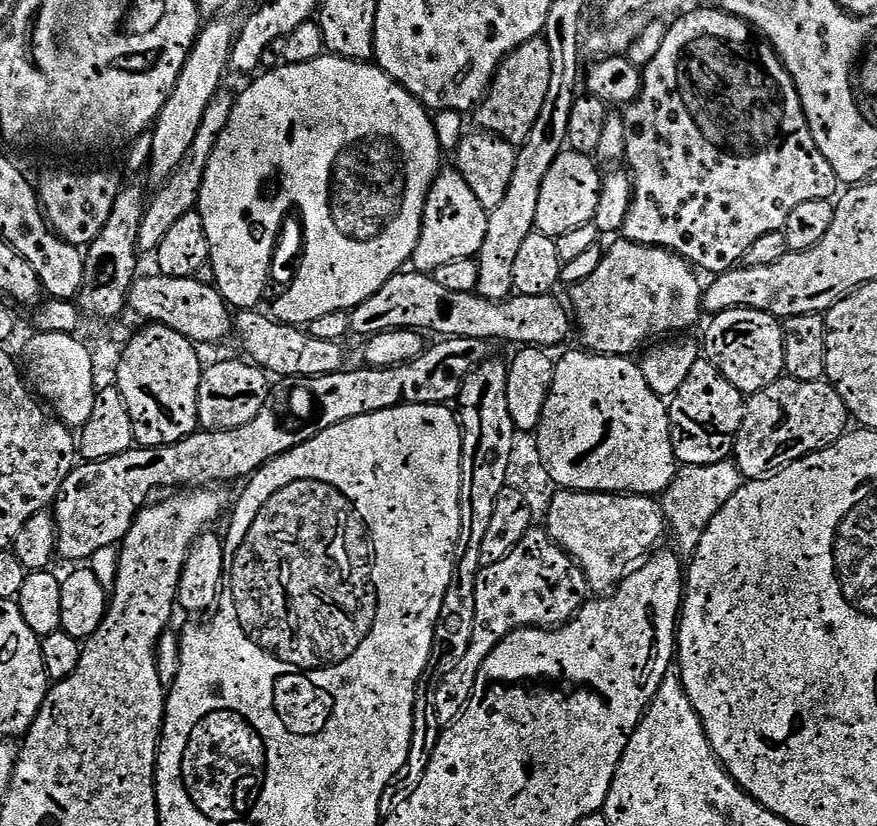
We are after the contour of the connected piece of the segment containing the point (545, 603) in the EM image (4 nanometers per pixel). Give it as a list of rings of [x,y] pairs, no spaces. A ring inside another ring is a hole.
[[[529,530],[504,556],[485,563],[476,576],[474,634],[460,659],[443,673],[442,683],[436,689],[441,705],[459,705],[462,697],[471,692],[482,662],[501,636],[517,626],[548,626],[563,621],[573,611],[574,604],[568,601],[568,595],[572,592],[574,561],[547,531],[536,531]]]

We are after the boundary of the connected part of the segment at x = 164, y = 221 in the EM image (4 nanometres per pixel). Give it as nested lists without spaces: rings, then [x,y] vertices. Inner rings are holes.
[[[222,86],[214,94],[214,98],[210,98],[210,106],[206,106],[206,114],[202,114],[202,126],[198,126],[198,135],[190,145],[186,158],[182,158],[178,170],[168,179],[168,183],[159,185],[157,192],[160,193],[153,200],[151,197],[150,203],[145,207],[144,221],[138,241],[141,253],[155,253],[166,238],[170,226],[174,226],[174,222],[178,222],[178,218],[182,218],[182,214],[193,211],[197,207],[203,176],[206,174],[210,162],[210,154],[214,154],[214,146],[218,146],[218,138],[222,134],[222,130],[226,130],[226,126],[230,122],[230,114],[238,99],[237,89],[228,87]]]

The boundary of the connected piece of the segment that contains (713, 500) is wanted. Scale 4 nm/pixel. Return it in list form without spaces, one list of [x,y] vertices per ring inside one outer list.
[[[720,458],[710,464],[697,464],[677,475],[671,486],[662,493],[662,507],[667,527],[676,535],[675,547],[681,553],[695,552],[714,514],[734,495],[741,483],[742,473],[731,459]]]

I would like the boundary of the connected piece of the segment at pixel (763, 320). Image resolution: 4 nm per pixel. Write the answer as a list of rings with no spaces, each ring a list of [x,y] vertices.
[[[741,306],[717,312],[711,320],[712,325],[708,328],[708,348],[713,352],[711,355],[720,371],[741,392],[745,394],[761,392],[766,386],[770,386],[785,375],[786,328],[773,313],[755,306]]]

